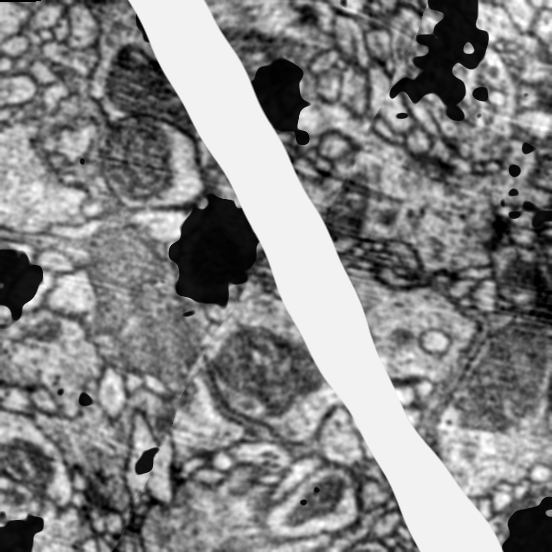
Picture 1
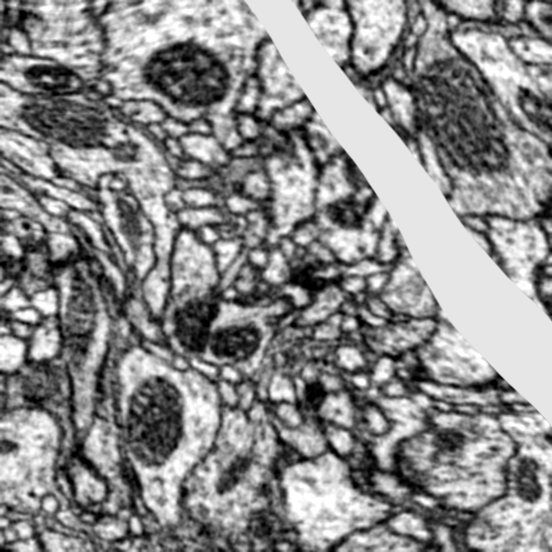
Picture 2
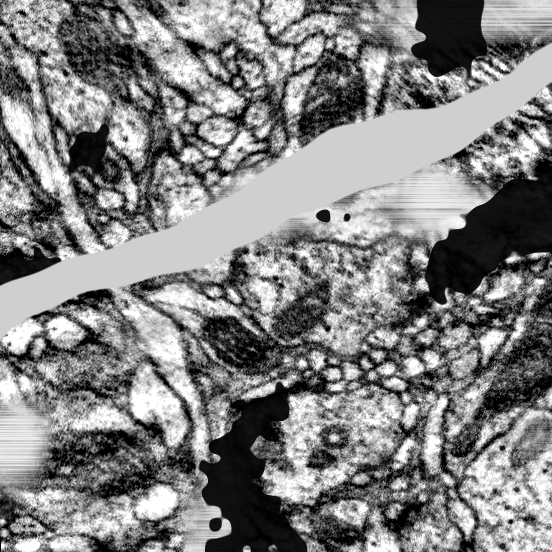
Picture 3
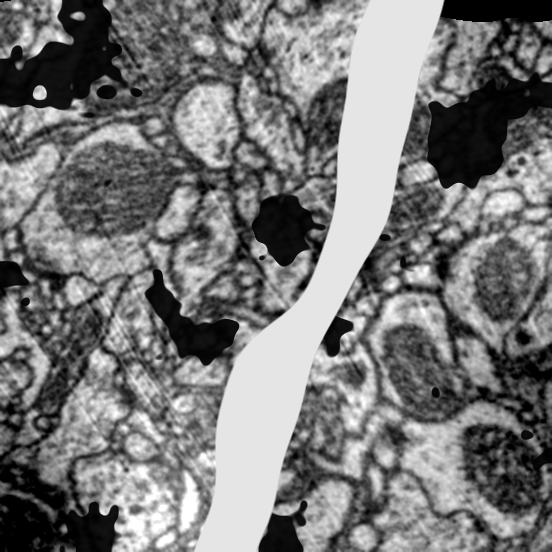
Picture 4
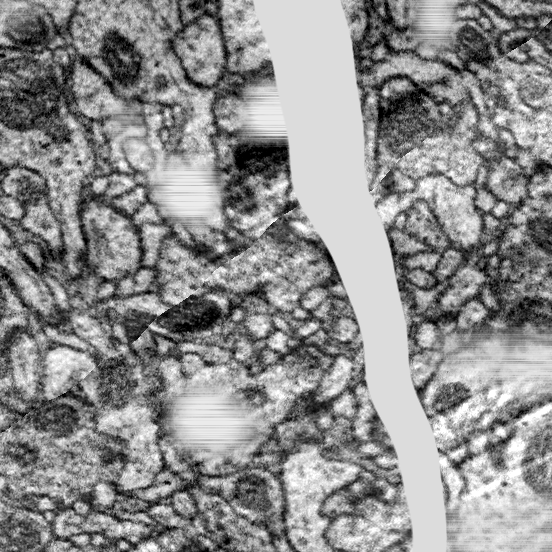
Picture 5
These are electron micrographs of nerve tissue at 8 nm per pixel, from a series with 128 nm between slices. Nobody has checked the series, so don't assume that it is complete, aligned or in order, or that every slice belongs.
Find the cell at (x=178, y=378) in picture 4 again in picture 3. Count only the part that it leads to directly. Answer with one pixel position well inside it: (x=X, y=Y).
(x=386, y=336)

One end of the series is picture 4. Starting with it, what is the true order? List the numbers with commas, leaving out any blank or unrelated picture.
4, 2, 5, 3, 1

